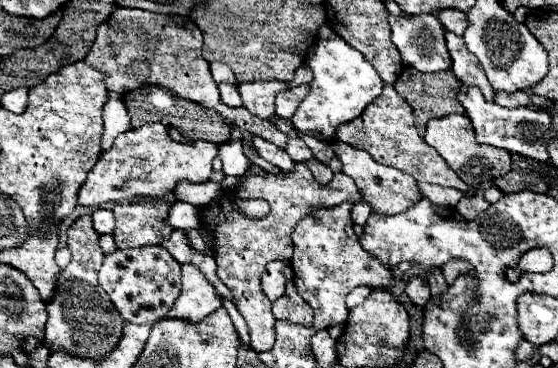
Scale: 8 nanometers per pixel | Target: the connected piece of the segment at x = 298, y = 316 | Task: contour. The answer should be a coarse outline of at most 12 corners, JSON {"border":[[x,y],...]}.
{"border":[[293,281],[272,303],[275,319],[311,327],[314,312]]}

